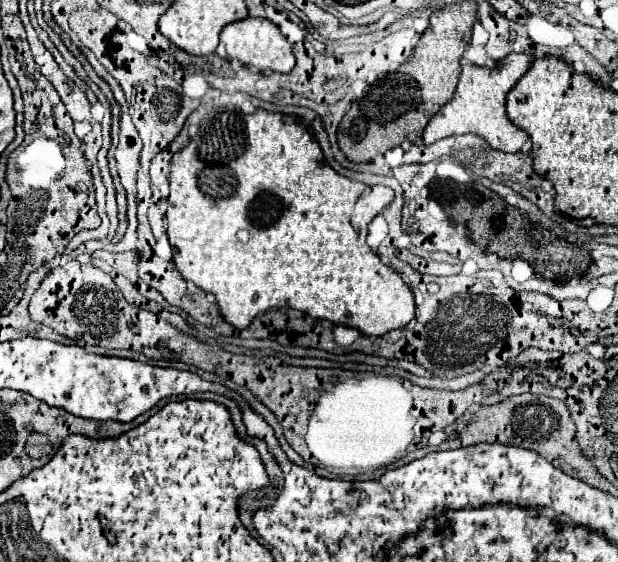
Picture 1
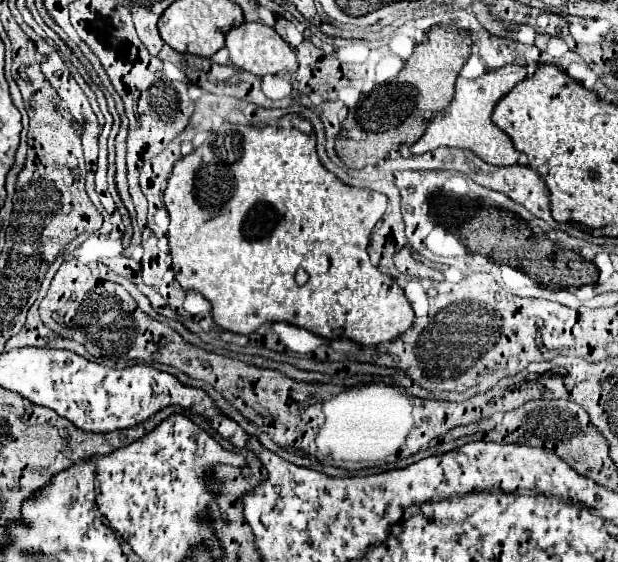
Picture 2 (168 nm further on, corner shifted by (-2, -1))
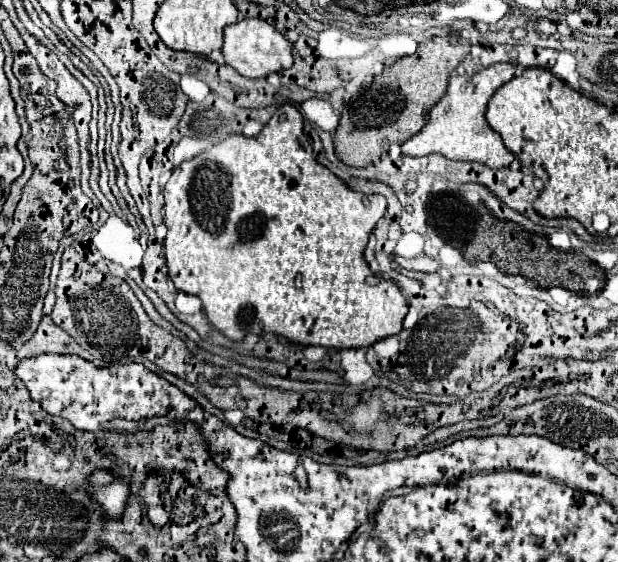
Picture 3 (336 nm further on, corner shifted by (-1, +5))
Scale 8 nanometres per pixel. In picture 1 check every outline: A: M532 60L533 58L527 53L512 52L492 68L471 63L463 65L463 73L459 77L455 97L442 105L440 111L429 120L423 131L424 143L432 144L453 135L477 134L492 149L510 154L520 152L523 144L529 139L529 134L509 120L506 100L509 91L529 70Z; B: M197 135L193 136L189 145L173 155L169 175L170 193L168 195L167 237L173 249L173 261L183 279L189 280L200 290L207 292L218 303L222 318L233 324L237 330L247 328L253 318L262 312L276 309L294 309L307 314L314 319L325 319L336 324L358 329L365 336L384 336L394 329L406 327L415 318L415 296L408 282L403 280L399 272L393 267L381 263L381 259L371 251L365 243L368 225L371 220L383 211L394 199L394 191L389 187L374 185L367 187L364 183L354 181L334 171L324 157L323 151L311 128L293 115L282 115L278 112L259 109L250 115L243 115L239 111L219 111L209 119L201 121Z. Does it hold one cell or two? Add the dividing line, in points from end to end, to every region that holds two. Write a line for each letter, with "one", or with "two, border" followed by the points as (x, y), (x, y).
A: one
B: one

